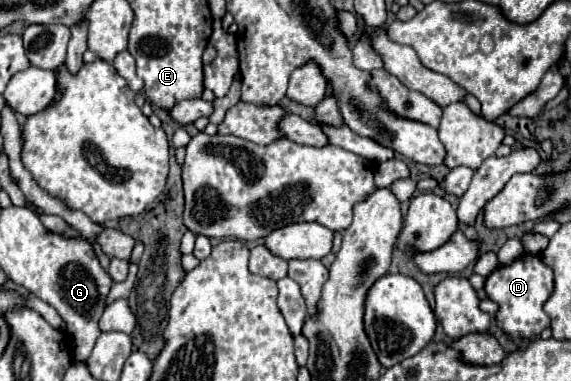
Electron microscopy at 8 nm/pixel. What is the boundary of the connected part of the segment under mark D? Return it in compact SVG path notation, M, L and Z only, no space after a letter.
M523 254L517 260L513 260L507 266L497 266L487 278L485 278L485 292L487 298L499 304L499 310L495 314L497 326L511 338L535 338L545 328L549 328L549 316L543 310L543 304L553 294L553 270L541 260L541 256L535 254Z

